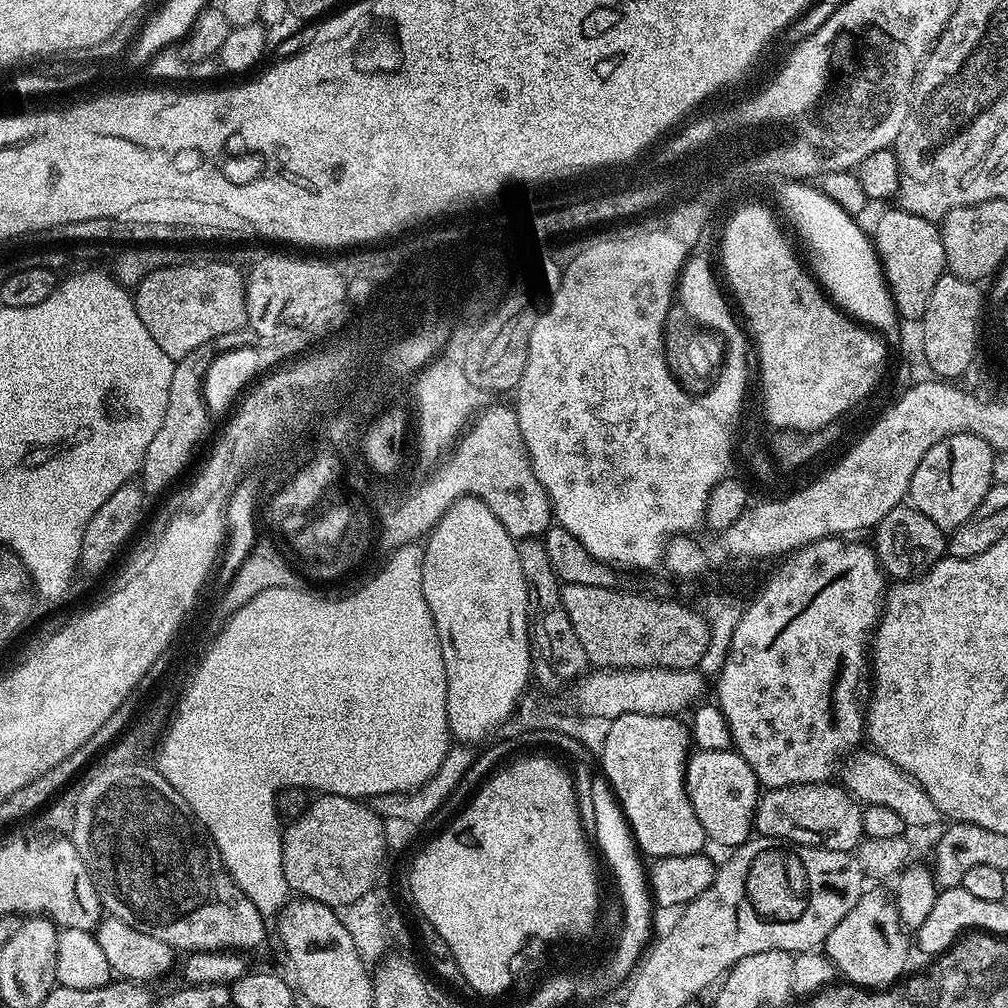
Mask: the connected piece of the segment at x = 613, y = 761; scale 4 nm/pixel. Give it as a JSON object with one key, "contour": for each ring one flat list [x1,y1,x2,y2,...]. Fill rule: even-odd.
{"contour":[[622,714,607,728,599,771,616,795,637,849,648,858,704,852,702,822,698,822,684,789,684,766,690,755,690,732,685,721,683,724,676,716]]}

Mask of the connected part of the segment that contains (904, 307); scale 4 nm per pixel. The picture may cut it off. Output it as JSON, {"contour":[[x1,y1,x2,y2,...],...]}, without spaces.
{"contour":[[893,206,877,218,876,233,873,231,870,239,876,245,876,257,884,271,897,316,904,322,923,321,930,293,938,286,938,278,946,275,946,250,942,250,942,234,937,221]]}

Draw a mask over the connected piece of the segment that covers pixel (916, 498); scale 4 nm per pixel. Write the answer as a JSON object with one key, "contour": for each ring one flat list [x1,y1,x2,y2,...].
{"contour":[[958,432,953,436,944,436,922,458,918,470,914,470,914,478,908,487,907,499,911,507,916,508,934,526,951,530,962,526,974,510,978,510,982,498,986,498,986,490,994,483,992,463,994,449,973,432]]}

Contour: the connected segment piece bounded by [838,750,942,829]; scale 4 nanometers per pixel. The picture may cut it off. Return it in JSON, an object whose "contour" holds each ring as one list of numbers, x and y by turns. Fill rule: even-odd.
{"contour":[[857,750,843,761,838,776,843,787,851,792,861,805,890,806,890,810,898,813,898,818,909,828,928,828,931,824,941,823,942,817,934,802,930,802,930,794,922,790,922,786,913,776,906,774,890,758,875,750]]}

